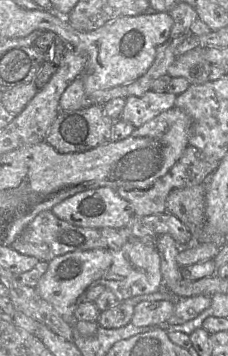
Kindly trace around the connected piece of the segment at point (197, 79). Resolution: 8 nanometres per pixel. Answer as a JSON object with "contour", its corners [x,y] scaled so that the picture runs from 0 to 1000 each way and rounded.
{"contour":[[[890,132],[855,135],[811,152],[776,157],[741,185],[732,211],[750,216],[807,216],[833,236],[895,236],[917,225],[925,177],[899,163]]]}

